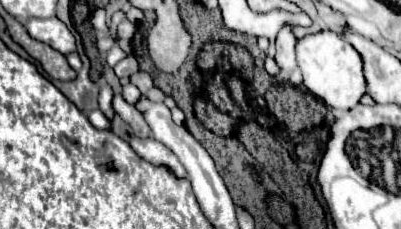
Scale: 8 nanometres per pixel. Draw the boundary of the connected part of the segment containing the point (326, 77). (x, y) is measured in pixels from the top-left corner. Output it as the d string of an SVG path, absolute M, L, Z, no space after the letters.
M323 29L319 33L305 35L297 39L295 51L297 51L297 65L303 73L303 85L327 107L347 111L355 107L359 99L365 95L367 83L363 77L363 61L359 53L351 47L351 43L347 43L335 31Z

